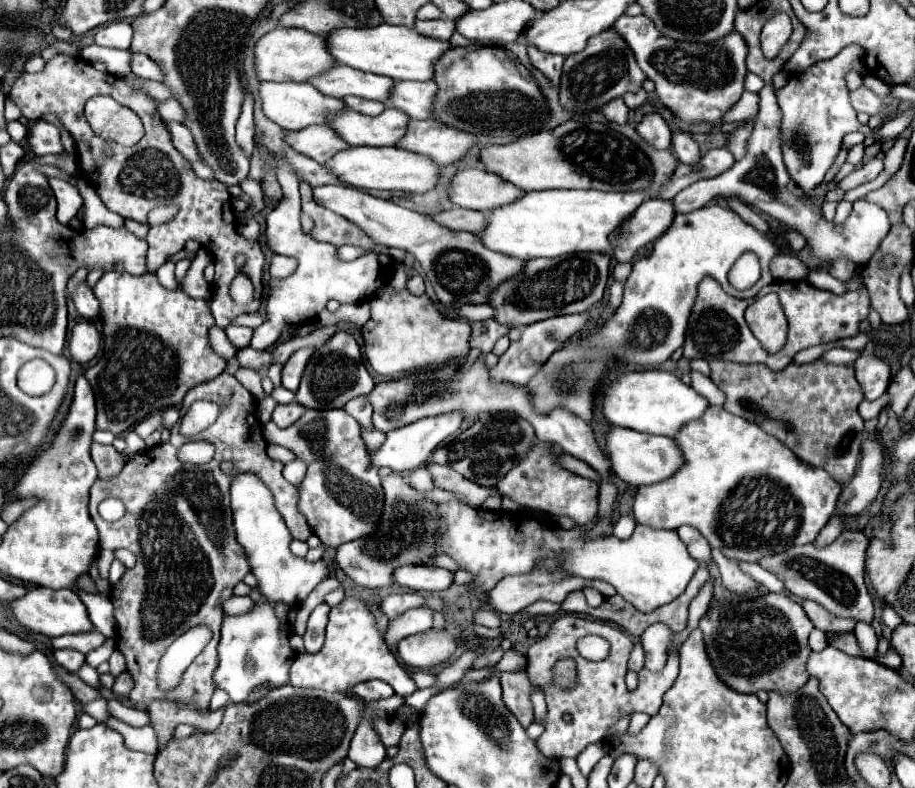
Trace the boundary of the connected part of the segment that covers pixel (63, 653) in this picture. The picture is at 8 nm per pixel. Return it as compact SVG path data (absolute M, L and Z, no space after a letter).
M55 649L53 657L55 657L57 665L65 667L71 673L77 673L83 665L83 653L77 649Z

